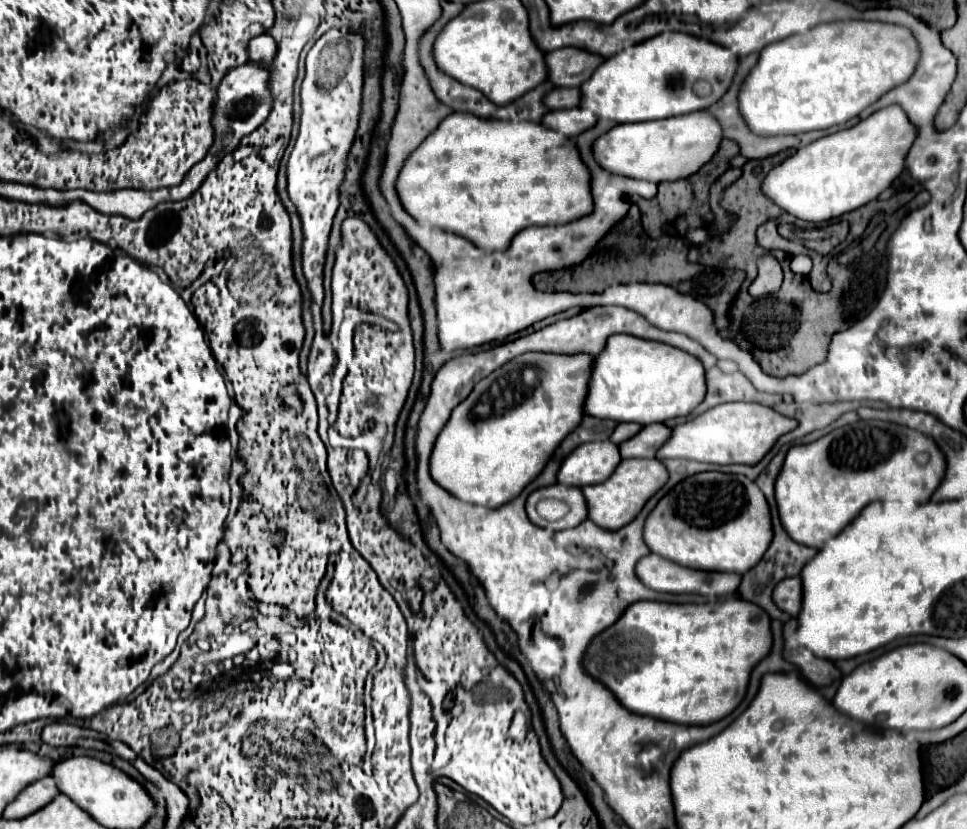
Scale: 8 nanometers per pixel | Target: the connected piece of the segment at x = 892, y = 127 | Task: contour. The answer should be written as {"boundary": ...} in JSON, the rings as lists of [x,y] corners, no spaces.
{"boundary":[[[887,106],[853,128],[839,130],[797,150],[767,174],[761,188],[791,216],[809,222],[831,220],[885,192],[905,170],[905,154],[915,138],[917,128],[909,122],[905,110],[901,110],[901,106]]]}

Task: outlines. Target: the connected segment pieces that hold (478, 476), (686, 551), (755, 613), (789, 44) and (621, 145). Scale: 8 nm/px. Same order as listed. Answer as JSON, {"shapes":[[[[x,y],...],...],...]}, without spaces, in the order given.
{"shapes":[[[[525,352],[477,382],[435,442],[433,480],[459,500],[485,508],[499,508],[521,494],[541,474],[561,438],[585,416],[581,406],[585,406],[593,358],[591,354]]],[[[723,472],[689,476],[659,500],[645,522],[645,542],[651,552],[695,570],[743,574],[763,558],[771,540],[769,504],[757,484],[743,474],[739,480],[735,474]]],[[[743,598],[713,600],[705,604],[635,602],[625,614],[591,642],[585,670],[603,682],[631,712],[675,724],[711,724],[731,714],[745,698],[751,670],[769,656],[773,646],[771,618]]],[[[843,20],[819,24],[813,34],[795,34],[781,42],[769,44],[751,70],[739,92],[739,108],[747,126],[761,136],[799,134],[825,130],[859,116],[867,106],[877,102],[893,86],[909,80],[917,68],[919,44],[907,26],[871,20]]],[[[691,112],[665,120],[619,124],[595,140],[593,154],[595,160],[613,174],[663,182],[681,180],[699,172],[699,168],[717,154],[721,140],[721,126],[717,126],[717,120],[709,112]]]]}

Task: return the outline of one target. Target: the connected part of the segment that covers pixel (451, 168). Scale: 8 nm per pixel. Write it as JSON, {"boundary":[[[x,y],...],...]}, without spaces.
{"boundary":[[[475,114],[447,116],[439,128],[407,158],[397,180],[405,210],[419,222],[459,234],[481,250],[507,250],[513,236],[537,224],[567,224],[593,212],[591,174],[573,138],[557,134],[541,122],[481,120]]]}

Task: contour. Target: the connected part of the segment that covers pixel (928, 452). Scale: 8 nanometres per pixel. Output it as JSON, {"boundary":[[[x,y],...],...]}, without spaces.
{"boundary":[[[859,420],[855,424],[837,428],[811,444],[793,446],[787,452],[783,470],[775,482],[775,496],[777,496],[779,516],[787,534],[795,542],[821,548],[829,538],[837,536],[845,526],[849,526],[849,522],[853,522],[857,512],[861,512],[873,500],[927,502],[943,478],[945,478],[945,454],[937,450],[937,442],[933,442],[933,438],[917,434],[917,430],[909,430],[909,426],[897,426],[895,422]]]}

